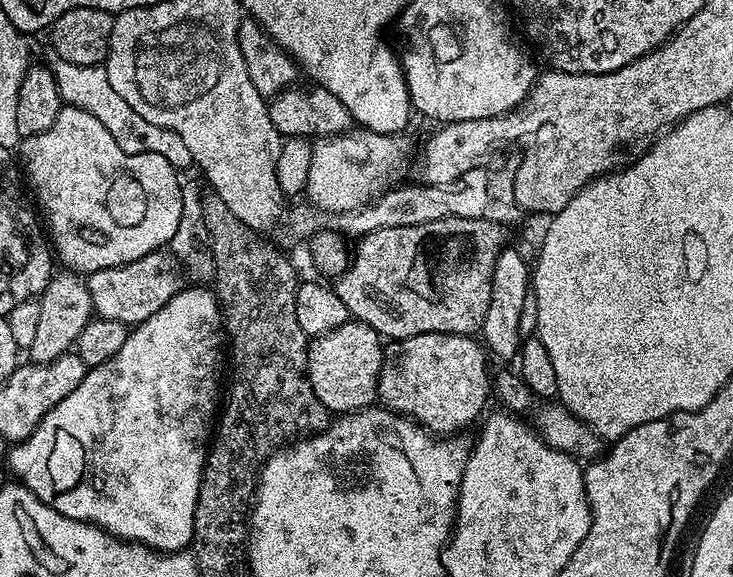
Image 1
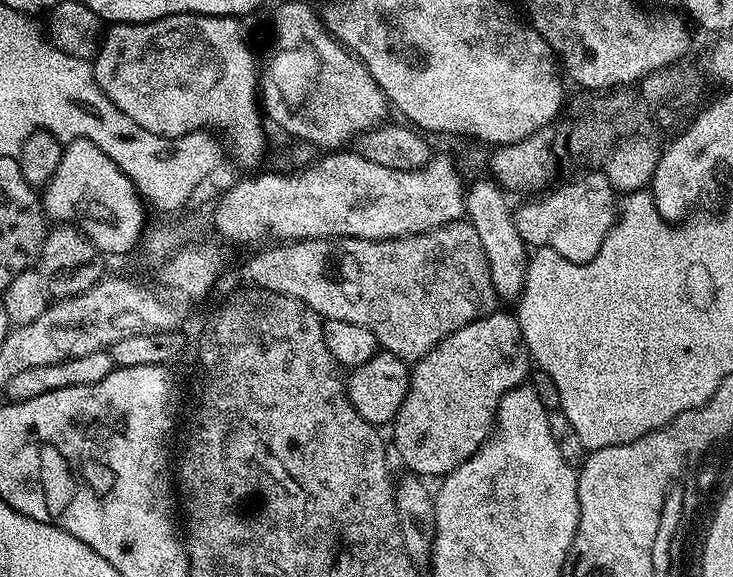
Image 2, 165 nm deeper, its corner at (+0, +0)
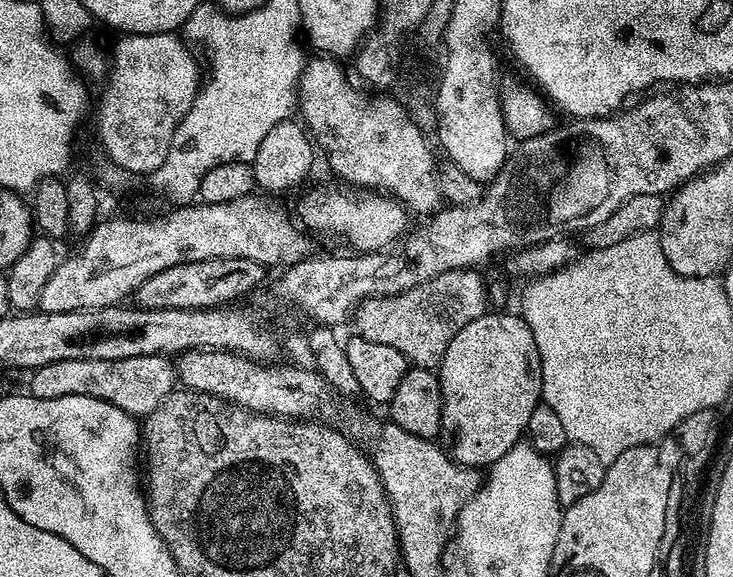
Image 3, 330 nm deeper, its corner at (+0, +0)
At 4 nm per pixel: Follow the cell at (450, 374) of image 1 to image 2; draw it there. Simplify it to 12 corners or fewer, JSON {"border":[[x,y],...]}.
{"border":[[511,311],[411,365],[390,425],[409,473],[443,478],[530,376]]}

